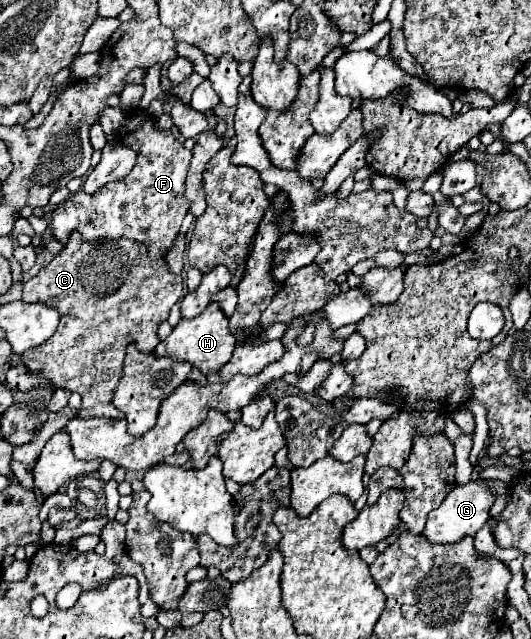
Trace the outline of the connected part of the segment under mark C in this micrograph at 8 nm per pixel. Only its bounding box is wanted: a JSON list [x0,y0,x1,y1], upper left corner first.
[22,236,182,418]

